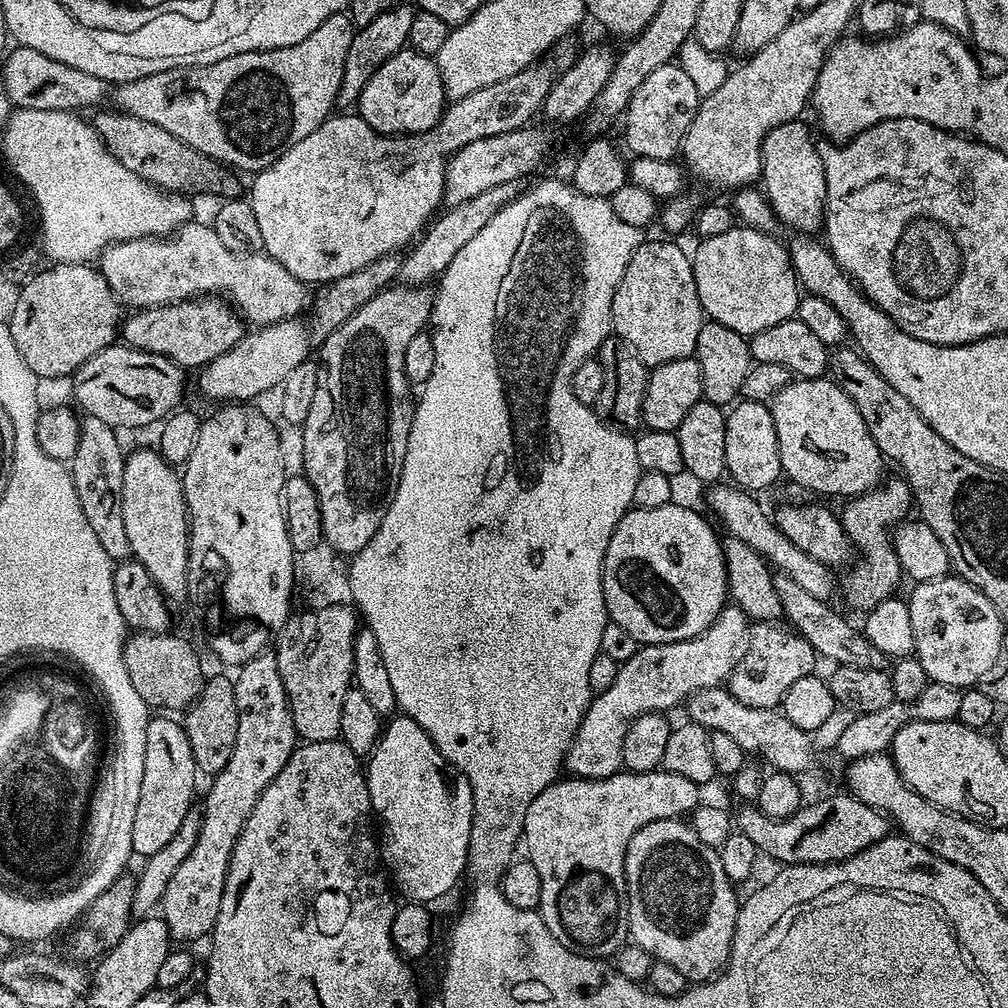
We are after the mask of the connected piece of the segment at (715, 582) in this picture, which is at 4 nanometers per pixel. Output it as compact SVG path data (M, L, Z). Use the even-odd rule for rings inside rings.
M679 502L654 510L633 507L618 522L610 546L606 546L602 586L609 621L634 634L637 645L669 644L701 636L729 599L721 537L716 537L715 530L694 509Z

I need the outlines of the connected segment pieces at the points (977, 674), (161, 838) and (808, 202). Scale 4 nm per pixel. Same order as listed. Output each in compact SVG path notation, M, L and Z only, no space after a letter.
M949 574L941 580L931 580L925 584L916 584L912 596L907 597L910 610L910 622L914 626L915 659L922 662L929 681L942 682L951 688L971 688L979 685L982 674L998 662L1002 650L1002 638L1006 635L1005 621L994 610L990 598L982 594L969 580L960 579L959 575Z
M156 714L151 717L146 726L146 766L142 773L142 794L138 794L138 810L134 810L134 830L130 834L132 851L137 857L147 858L158 854L174 834L182 826L182 818L193 811L192 795L196 792L198 773L194 754L190 750L190 738L186 738L186 730L179 719L168 714Z
M803 119L782 122L766 134L760 147L760 175L762 191L777 221L793 228L793 233L816 234L824 223L826 178L817 141L812 141L812 132L804 123Z

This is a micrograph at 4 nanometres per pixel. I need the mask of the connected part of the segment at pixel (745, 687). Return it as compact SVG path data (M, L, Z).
M756 622L751 625L750 635L748 638L748 648L744 651L744 656L734 666L734 670L729 674L726 681L726 689L738 702L743 706L758 708L773 708L783 705L786 690L798 682L798 678L806 678L817 671L816 663L818 657L816 651L802 638L799 632L791 627L783 626L776 622Z

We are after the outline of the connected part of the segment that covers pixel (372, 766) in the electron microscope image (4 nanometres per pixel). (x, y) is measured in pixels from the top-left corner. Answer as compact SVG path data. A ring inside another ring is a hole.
M396 714L383 725L380 740L372 755L366 760L368 793L375 819L384 827L382 836L382 860L395 887L405 892L412 902L440 900L465 875L468 867L468 851L472 837L474 802L470 782L430 742L430 734L414 722L414 718Z

